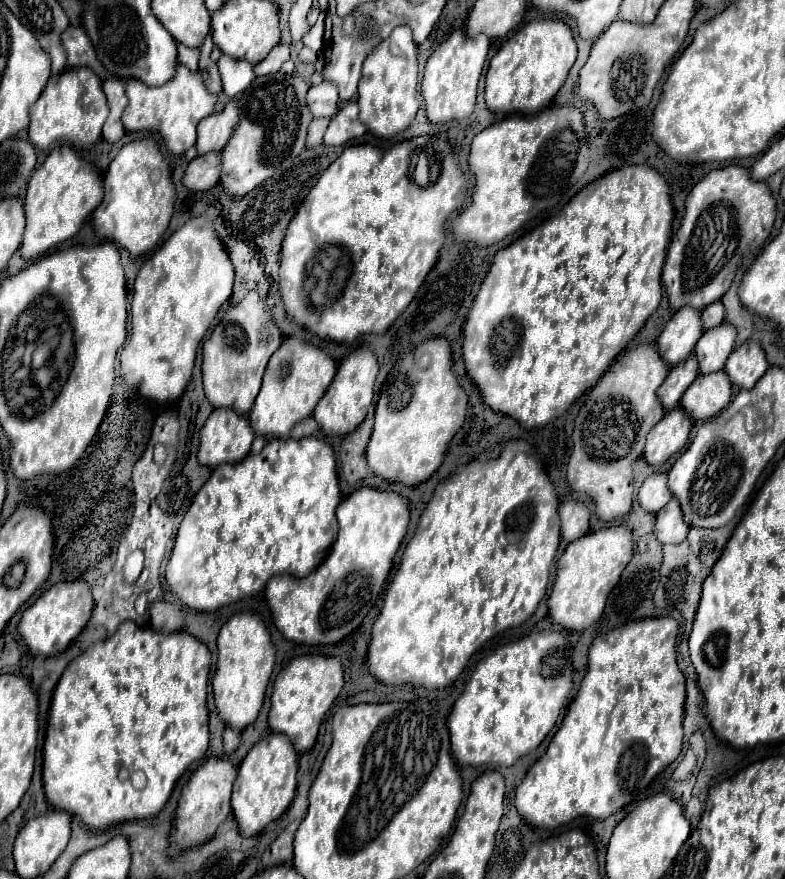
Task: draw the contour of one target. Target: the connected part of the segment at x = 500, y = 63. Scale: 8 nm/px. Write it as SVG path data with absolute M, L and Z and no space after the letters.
M532 20L520 28L490 60L486 72L486 106L490 112L532 116L546 110L566 82L576 60L572 30L562 20Z

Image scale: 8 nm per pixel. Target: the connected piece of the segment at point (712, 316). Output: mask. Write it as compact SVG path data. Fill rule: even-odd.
M714 302L712 306L708 306L708 310L702 310L702 322L704 322L704 330L720 326L724 322L724 306L722 306L722 302Z

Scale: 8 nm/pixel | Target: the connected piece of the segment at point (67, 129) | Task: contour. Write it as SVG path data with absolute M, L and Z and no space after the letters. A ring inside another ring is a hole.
M68 68L64 70L60 76L50 78L48 86L44 88L42 96L38 98L38 102L30 108L30 140L38 146L38 148L48 148L50 144L54 144L56 140L68 140L72 142L76 148L82 150L90 150L102 136L102 124L108 118L108 104L102 92L102 80L88 68Z

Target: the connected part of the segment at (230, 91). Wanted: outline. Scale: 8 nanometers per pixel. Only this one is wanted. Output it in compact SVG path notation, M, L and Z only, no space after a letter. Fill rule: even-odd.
M226 54L220 56L218 70L222 74L224 92L228 96L242 94L250 86L250 82L256 78L254 76L254 64L250 64L246 60L234 60L234 58L226 56Z

